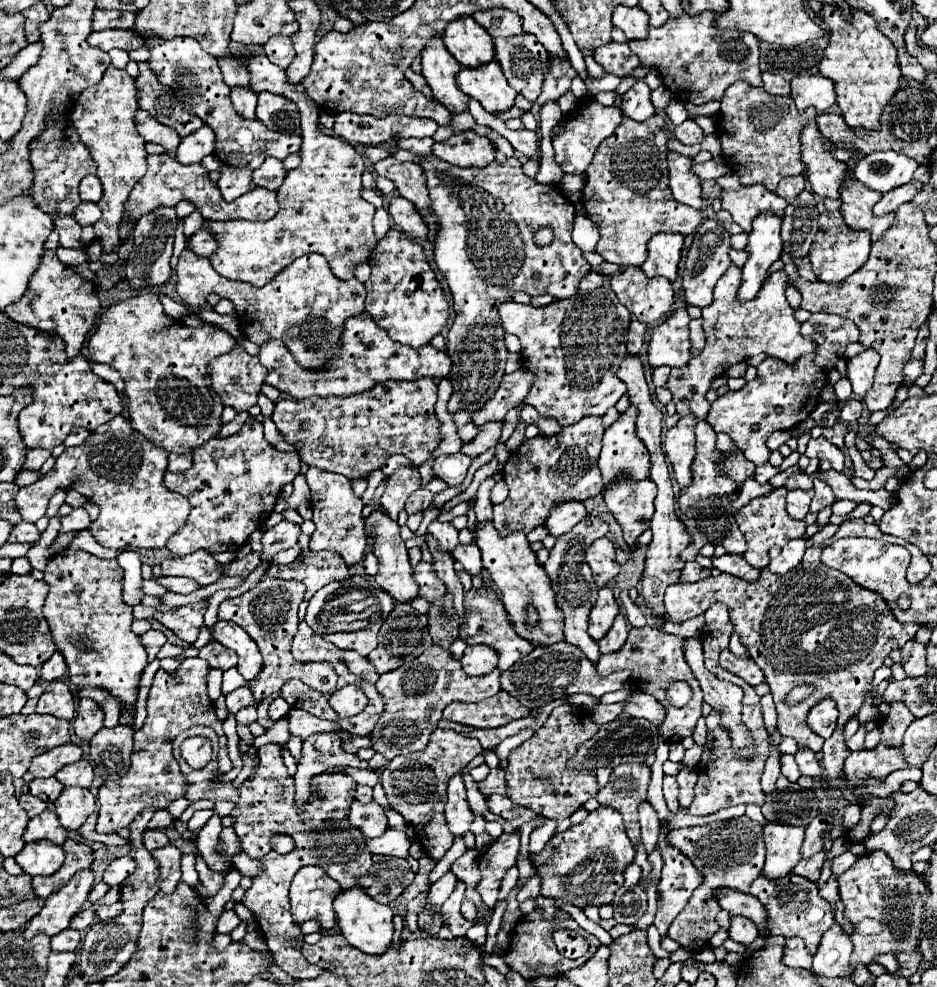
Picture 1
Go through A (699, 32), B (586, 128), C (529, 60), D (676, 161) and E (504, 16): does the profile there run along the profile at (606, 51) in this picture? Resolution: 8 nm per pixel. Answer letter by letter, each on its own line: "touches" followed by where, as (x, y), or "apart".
A: touches (634, 53)
B: apart
C: apart
D: apart
E: apart

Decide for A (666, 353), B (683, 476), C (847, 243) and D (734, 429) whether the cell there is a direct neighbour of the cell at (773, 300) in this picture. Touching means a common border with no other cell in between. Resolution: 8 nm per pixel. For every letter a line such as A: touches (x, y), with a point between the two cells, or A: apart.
A: touches (684, 365)
B: touches (691, 415)
C: apart
D: touches (793, 362)

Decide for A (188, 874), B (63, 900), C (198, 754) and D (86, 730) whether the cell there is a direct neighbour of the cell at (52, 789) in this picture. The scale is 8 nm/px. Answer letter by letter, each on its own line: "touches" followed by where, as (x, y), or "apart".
A: apart
B: apart
C: apart
D: apart

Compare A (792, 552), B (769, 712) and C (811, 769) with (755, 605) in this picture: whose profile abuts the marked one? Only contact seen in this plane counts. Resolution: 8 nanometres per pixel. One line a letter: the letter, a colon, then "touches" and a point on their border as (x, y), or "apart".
A: touches (787, 572)
B: touches (775, 709)
C: touches (808, 748)

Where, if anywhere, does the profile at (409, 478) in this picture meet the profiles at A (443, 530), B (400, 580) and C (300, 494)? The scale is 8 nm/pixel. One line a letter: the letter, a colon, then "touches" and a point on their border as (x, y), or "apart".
A: apart
B: touches (390, 517)
C: apart

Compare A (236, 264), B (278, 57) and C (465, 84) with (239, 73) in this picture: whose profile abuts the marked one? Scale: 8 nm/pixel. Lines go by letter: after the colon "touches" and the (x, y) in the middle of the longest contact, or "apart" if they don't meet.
A: touches (249, 77)
B: apart
C: apart

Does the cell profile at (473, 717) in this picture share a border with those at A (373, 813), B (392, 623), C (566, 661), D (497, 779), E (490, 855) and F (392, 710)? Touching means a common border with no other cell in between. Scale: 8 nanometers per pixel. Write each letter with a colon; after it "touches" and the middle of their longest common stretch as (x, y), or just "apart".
A: apart
B: apart
C: touches (516, 698)
D: apart
E: apart
F: touches (468, 702)

